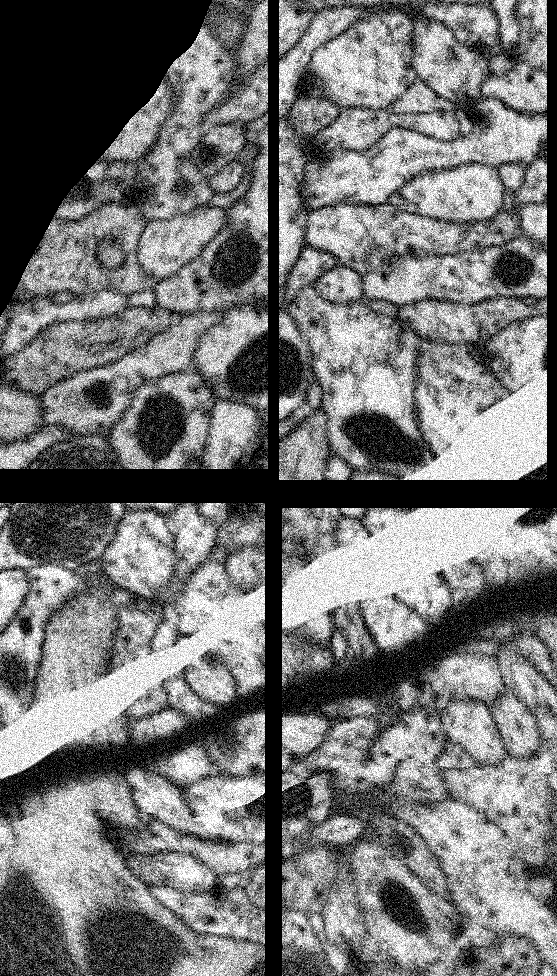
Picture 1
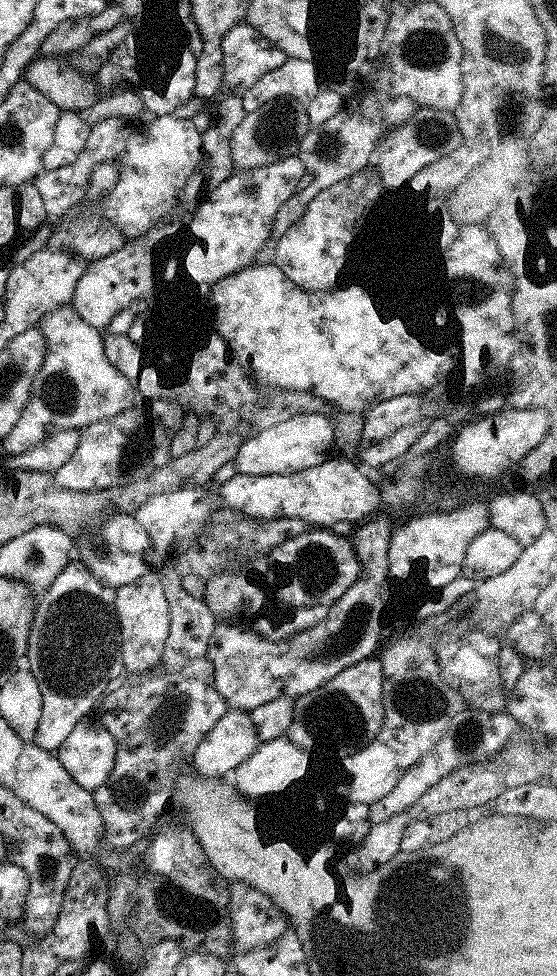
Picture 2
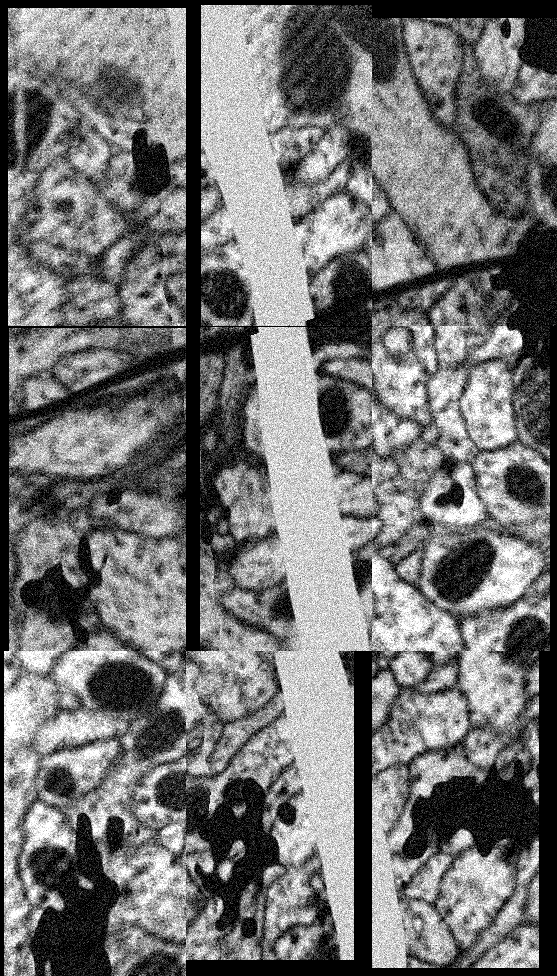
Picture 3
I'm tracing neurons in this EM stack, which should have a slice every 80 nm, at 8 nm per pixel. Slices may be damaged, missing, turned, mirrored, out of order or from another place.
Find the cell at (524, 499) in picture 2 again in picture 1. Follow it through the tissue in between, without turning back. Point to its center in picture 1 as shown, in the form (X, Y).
(517, 726)

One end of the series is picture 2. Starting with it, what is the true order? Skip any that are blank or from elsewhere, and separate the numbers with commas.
2, 3, 1

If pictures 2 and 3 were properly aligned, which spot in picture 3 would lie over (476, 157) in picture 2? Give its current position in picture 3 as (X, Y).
(27, 744)

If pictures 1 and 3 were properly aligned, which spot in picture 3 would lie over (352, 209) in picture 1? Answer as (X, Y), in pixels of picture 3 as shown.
(433, 743)

